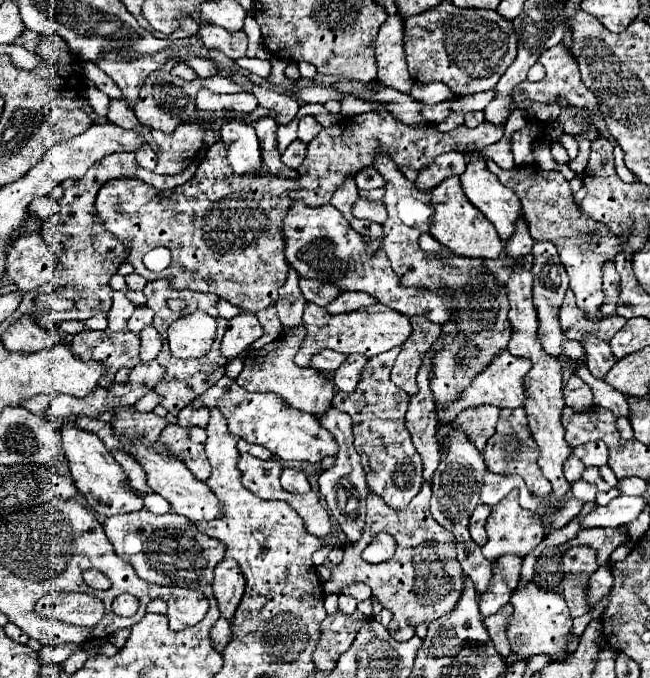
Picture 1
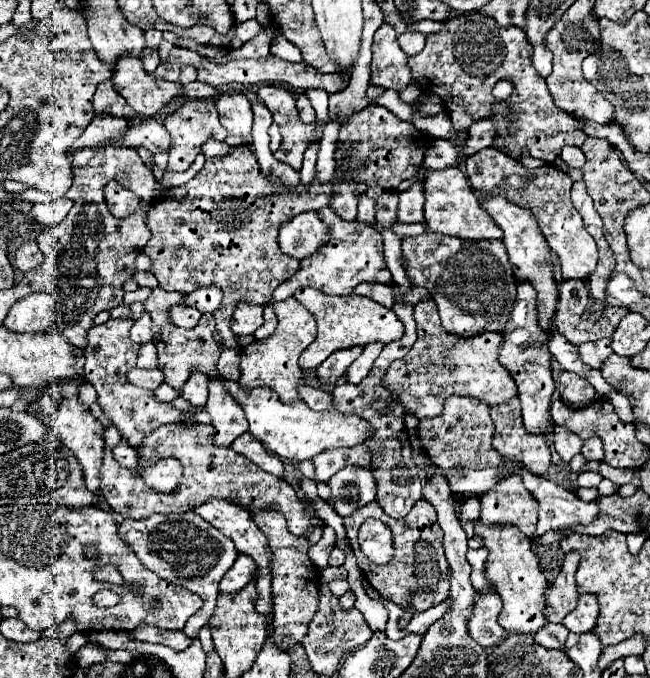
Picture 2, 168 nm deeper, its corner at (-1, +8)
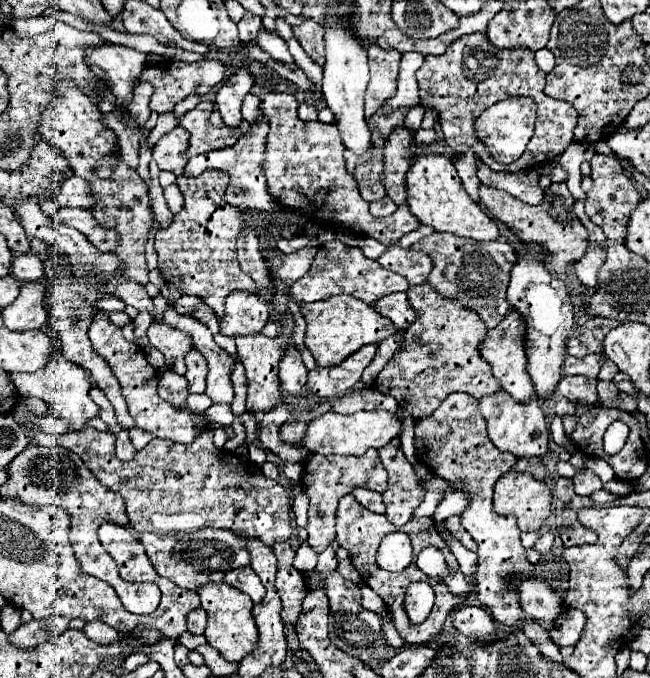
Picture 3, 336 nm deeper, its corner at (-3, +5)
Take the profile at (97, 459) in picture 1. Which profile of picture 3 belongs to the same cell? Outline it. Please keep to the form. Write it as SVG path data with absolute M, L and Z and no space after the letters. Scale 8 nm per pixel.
M59 348L51 354L49 364L43 366L41 370L33 372L33 374L11 374L9 378L11 378L11 382L17 388L17 392L23 398L27 398L27 396L43 398L45 404L49 406L49 410L53 410L55 414L59 414L61 418L65 418L73 426L73 430L81 430L83 426L87 426L85 422L89 418L95 418L99 414L99 408L89 398L89 390L91 390L91 378L89 378L89 374L81 366L75 366L73 362L65 360L63 352Z

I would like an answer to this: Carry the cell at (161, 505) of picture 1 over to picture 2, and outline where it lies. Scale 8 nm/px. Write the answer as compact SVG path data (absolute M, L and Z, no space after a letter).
M121 439L121 443L113 449L113 455L115 455L115 461L117 461L121 467L127 467L127 469L131 469L131 471L137 469L137 453L133 453L131 447L123 443L123 439Z

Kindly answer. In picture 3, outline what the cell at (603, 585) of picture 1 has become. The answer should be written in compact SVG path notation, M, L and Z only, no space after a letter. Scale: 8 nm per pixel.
M567 608L559 614L559 618L553 622L553 628L549 630L551 640L563 648L563 646L575 646L579 640L579 634L585 626L587 618L583 618L583 612Z

